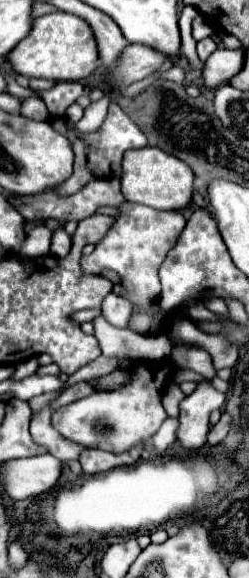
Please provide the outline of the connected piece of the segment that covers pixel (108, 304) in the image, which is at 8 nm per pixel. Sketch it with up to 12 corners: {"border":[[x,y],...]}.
{"border":[[111,292],[101,311],[112,325],[127,328],[133,305]]}

